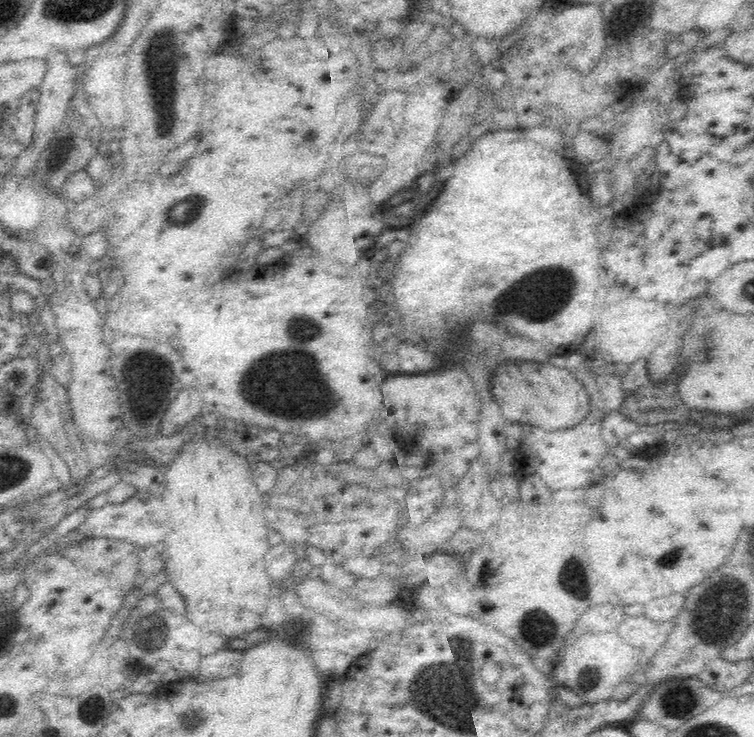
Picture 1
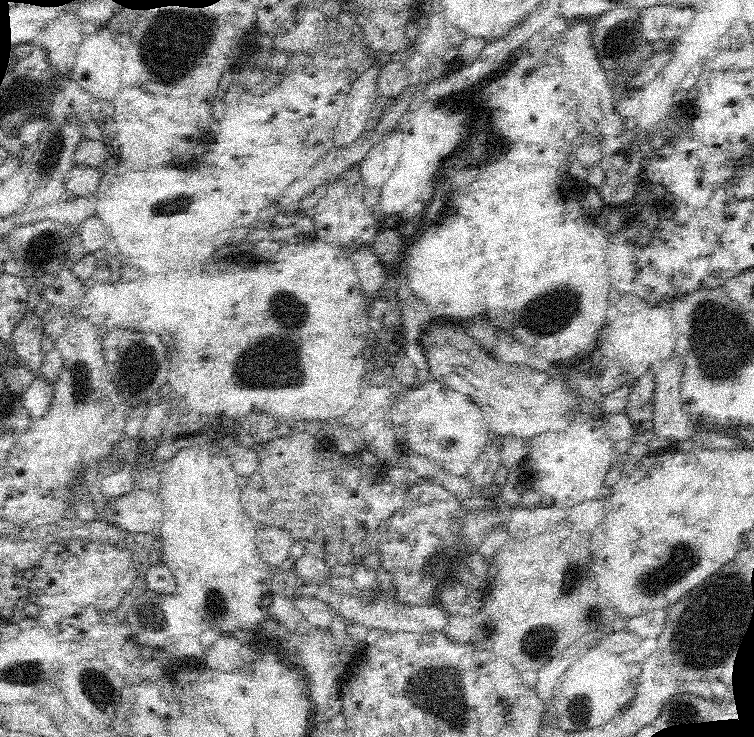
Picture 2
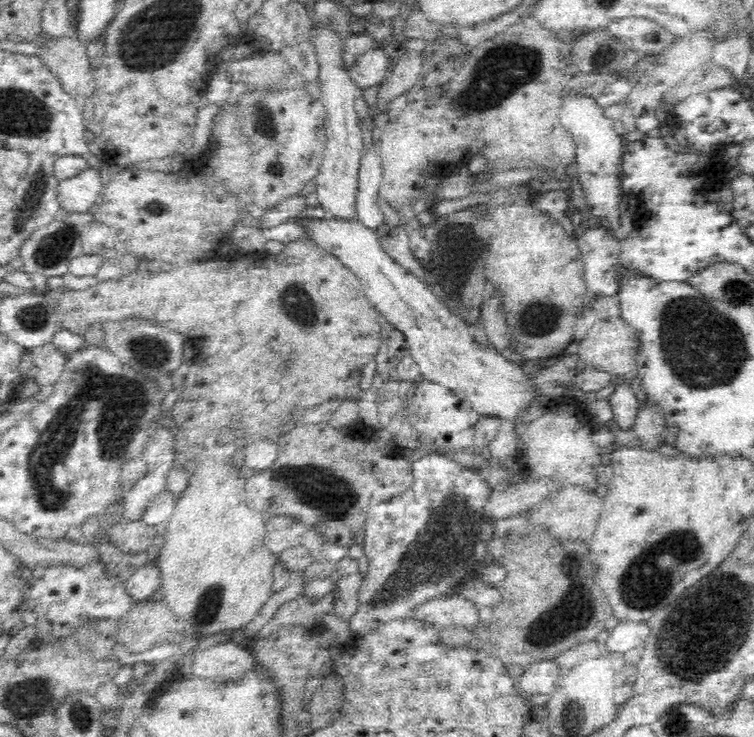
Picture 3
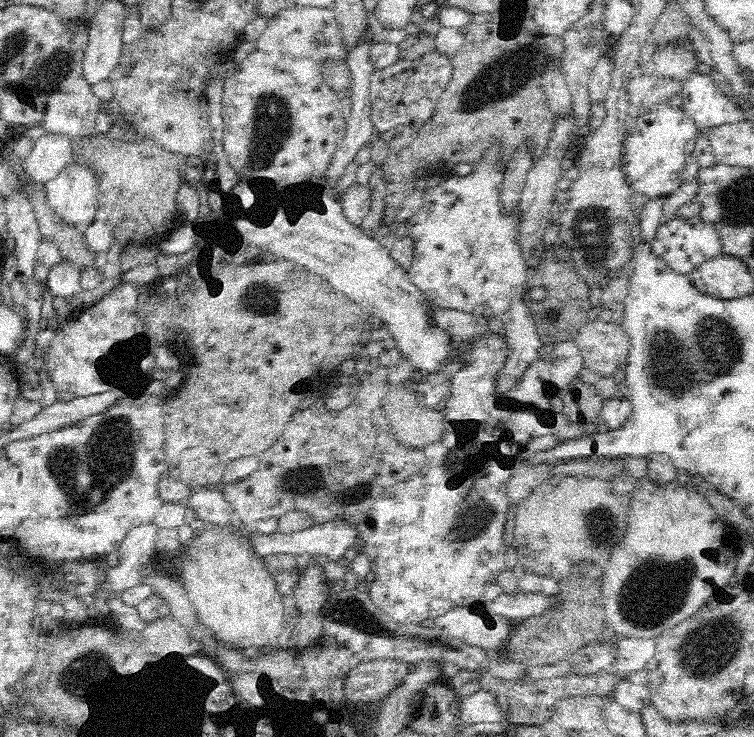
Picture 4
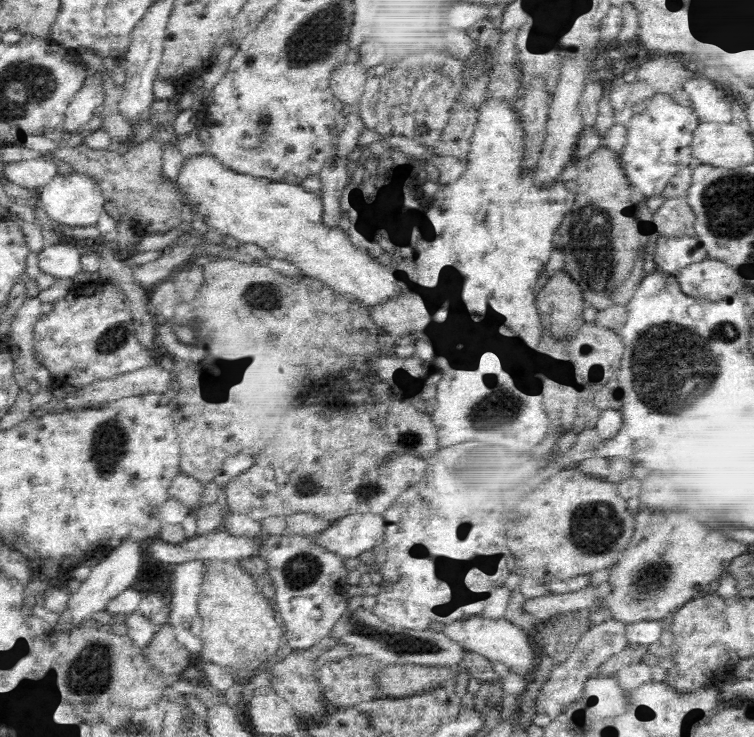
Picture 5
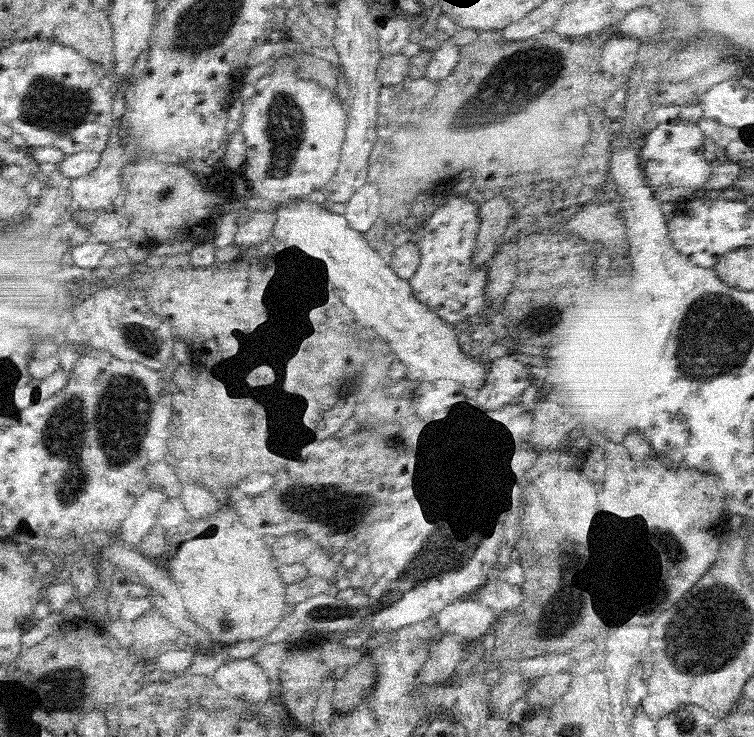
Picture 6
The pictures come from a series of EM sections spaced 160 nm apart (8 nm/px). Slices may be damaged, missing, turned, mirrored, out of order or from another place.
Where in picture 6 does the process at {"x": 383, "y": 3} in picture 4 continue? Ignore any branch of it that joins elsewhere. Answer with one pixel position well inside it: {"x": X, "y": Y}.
{"x": 392, "y": 36}

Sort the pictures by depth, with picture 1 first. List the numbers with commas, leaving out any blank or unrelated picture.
1, 2, 3, 6, 4, 5

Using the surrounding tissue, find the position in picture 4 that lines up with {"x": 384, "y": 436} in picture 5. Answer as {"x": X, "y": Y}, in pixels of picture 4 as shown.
{"x": 381, "y": 425}

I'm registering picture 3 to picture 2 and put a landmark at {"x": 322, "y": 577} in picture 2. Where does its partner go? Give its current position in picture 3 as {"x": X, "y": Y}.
{"x": 322, "y": 563}

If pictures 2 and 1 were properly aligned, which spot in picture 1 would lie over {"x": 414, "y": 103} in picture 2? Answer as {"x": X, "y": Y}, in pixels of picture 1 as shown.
{"x": 407, "y": 82}

